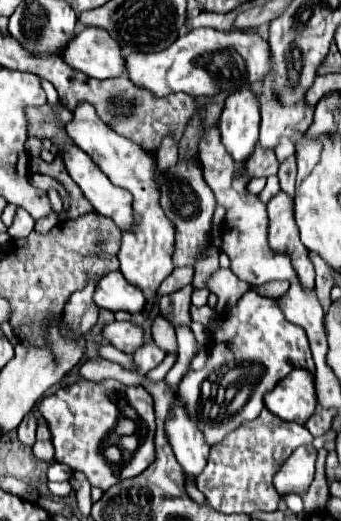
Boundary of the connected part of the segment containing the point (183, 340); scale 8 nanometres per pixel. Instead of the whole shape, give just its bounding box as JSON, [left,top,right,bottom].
[166,326,196,386]

